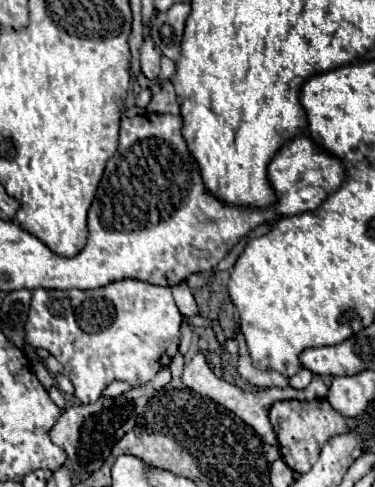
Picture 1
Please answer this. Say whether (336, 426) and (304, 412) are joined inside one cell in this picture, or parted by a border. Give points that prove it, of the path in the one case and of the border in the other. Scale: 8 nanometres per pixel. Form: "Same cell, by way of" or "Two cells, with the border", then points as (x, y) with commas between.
Same cell, by way of (304, 413)

